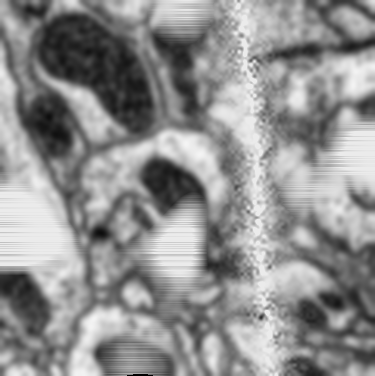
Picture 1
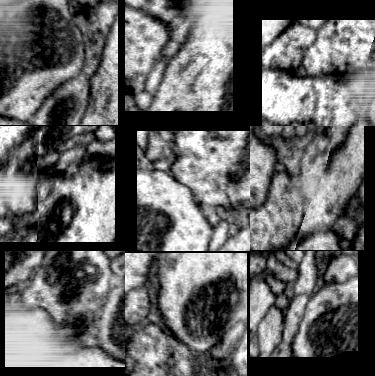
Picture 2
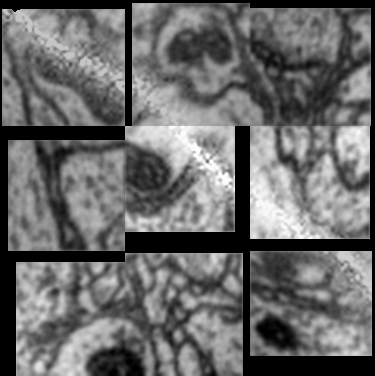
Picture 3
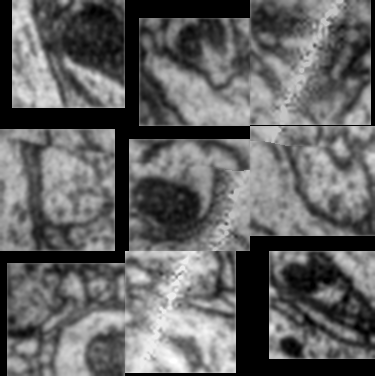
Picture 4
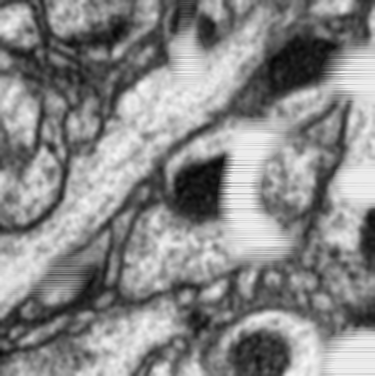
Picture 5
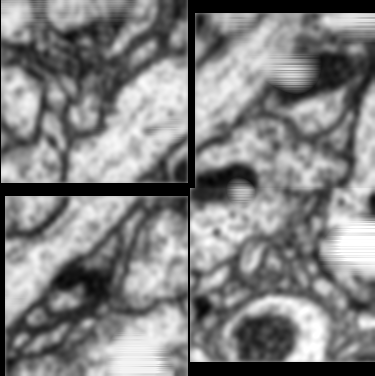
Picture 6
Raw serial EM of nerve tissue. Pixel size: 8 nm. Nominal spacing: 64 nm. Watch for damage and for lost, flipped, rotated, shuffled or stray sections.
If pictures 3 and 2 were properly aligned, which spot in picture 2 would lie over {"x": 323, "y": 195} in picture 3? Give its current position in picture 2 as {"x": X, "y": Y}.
{"x": 283, "y": 216}

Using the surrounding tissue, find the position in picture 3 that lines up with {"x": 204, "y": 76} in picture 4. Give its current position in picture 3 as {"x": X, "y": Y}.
{"x": 194, "y": 77}

